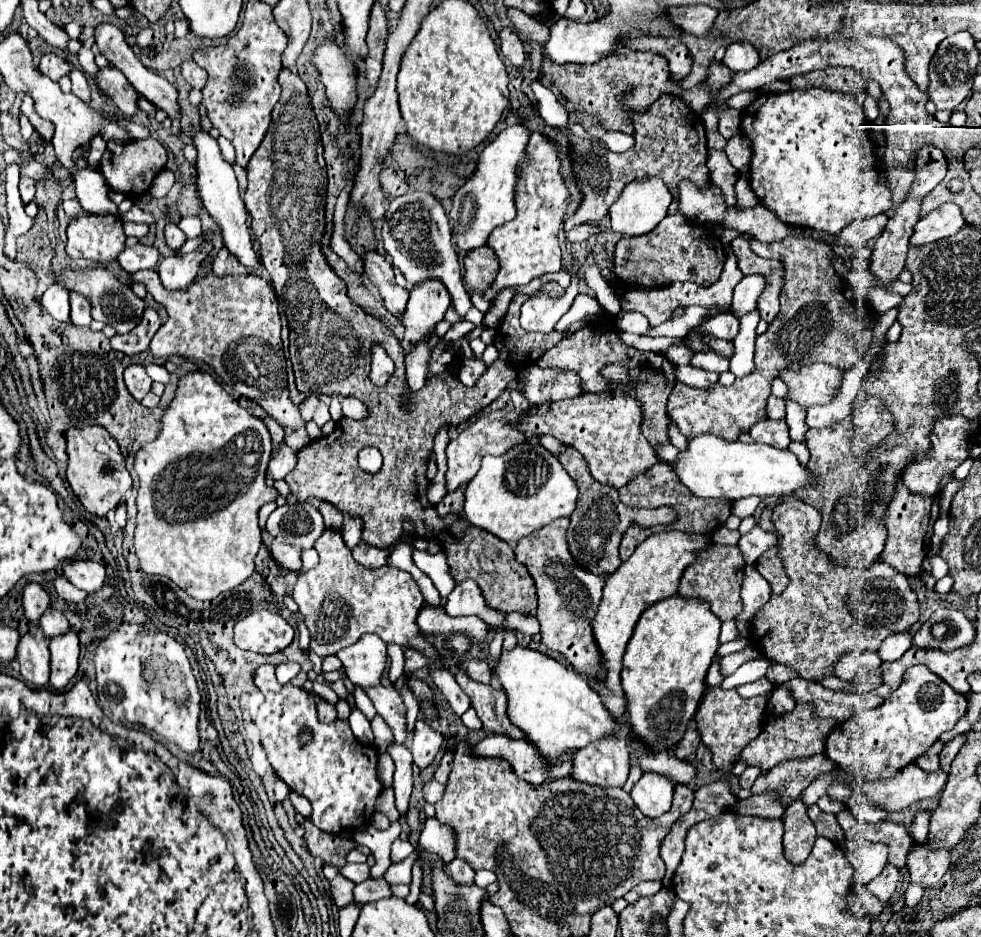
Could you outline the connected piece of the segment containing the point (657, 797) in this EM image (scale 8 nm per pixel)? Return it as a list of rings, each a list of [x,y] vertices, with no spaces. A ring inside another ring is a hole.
[[[643,774],[633,786],[631,798],[645,816],[657,818],[671,808],[673,784],[659,774]]]

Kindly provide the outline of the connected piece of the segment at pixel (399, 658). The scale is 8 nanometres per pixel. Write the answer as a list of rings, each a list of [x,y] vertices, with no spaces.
[[[395,643],[387,644],[387,654],[390,658],[388,677],[394,684],[399,676],[404,674],[405,658],[401,646]]]

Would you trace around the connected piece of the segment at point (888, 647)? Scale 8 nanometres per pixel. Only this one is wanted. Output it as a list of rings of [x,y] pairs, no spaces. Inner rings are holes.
[[[901,632],[901,634],[895,634],[891,638],[887,638],[881,648],[879,648],[879,658],[883,662],[891,662],[891,660],[897,660],[905,654],[905,650],[911,646],[911,636],[909,632]]]

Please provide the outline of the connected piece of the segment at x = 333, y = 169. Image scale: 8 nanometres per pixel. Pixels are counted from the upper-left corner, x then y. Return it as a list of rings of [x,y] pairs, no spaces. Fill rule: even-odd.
[[[281,70],[279,84],[283,92],[273,108],[269,134],[265,134],[247,166],[249,186],[243,200],[253,218],[251,230],[261,244],[261,262],[271,274],[289,322],[289,352],[297,388],[301,392],[315,392],[315,386],[325,386],[325,392],[331,388],[327,394],[351,394],[365,402],[369,410],[365,420],[341,418],[333,434],[321,436],[301,448],[297,452],[297,466],[285,476],[285,482],[299,502],[315,498],[333,504],[339,512],[361,518],[363,540],[377,548],[389,548],[399,542],[403,522],[413,522],[413,538],[439,536],[447,554],[449,572],[457,584],[469,578],[475,580],[487,606],[493,610],[535,614],[535,582],[525,566],[515,560],[513,548],[469,524],[463,514],[439,516],[437,508],[427,500],[429,480],[425,478],[435,434],[443,426],[467,422],[497,400],[509,382],[517,378],[517,372],[507,362],[495,360],[471,388],[463,386],[455,374],[445,370],[429,376],[423,390],[409,392],[401,342],[383,320],[363,312],[349,300],[345,282],[333,272],[321,252],[327,210],[351,178],[351,162],[359,156],[359,132],[355,124],[345,128],[345,120],[333,112],[317,112],[321,114],[317,116],[311,108],[305,82],[291,70]],[[371,342],[383,344],[395,362],[395,374],[383,388],[377,388],[369,380]],[[343,372],[349,374],[343,376]],[[361,446],[381,446],[383,468],[377,474],[367,474],[357,466],[357,450]]]

